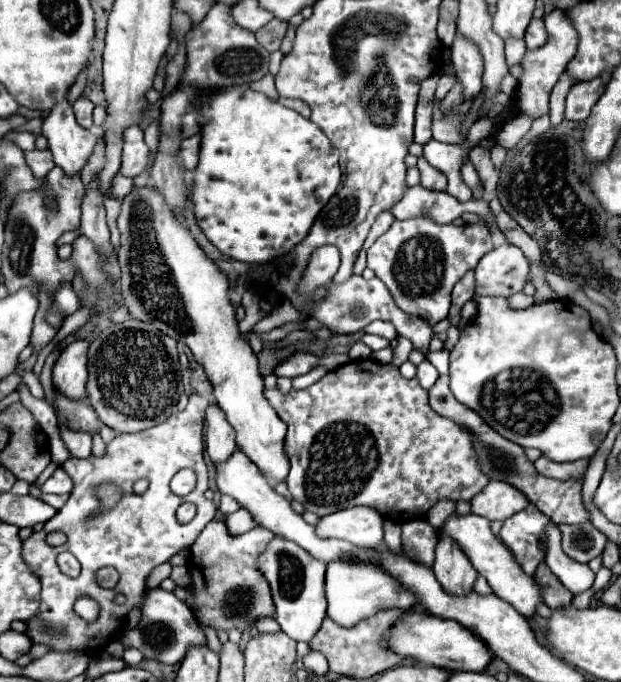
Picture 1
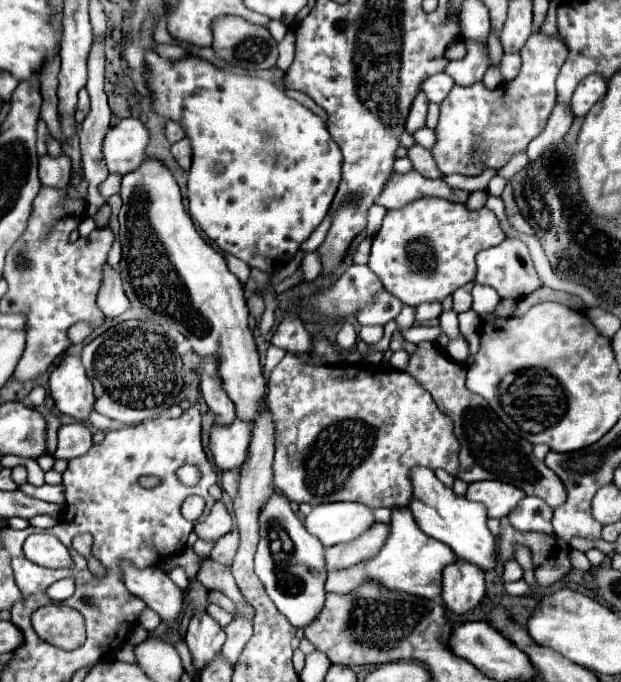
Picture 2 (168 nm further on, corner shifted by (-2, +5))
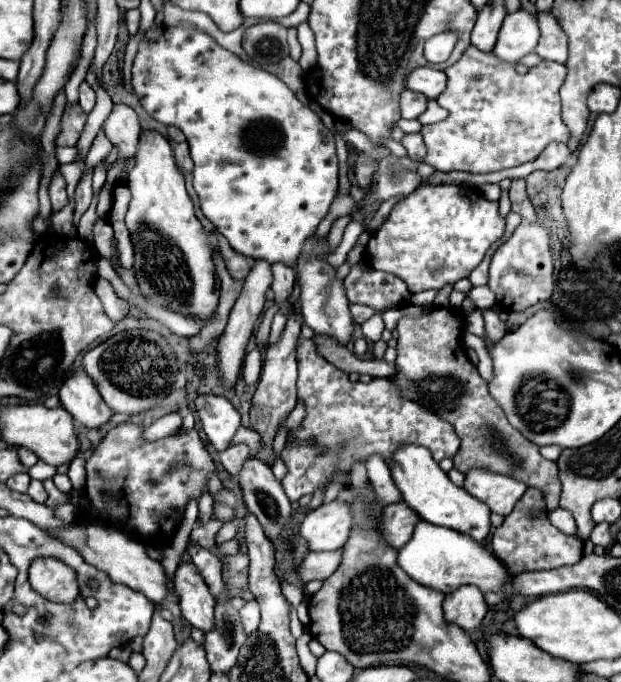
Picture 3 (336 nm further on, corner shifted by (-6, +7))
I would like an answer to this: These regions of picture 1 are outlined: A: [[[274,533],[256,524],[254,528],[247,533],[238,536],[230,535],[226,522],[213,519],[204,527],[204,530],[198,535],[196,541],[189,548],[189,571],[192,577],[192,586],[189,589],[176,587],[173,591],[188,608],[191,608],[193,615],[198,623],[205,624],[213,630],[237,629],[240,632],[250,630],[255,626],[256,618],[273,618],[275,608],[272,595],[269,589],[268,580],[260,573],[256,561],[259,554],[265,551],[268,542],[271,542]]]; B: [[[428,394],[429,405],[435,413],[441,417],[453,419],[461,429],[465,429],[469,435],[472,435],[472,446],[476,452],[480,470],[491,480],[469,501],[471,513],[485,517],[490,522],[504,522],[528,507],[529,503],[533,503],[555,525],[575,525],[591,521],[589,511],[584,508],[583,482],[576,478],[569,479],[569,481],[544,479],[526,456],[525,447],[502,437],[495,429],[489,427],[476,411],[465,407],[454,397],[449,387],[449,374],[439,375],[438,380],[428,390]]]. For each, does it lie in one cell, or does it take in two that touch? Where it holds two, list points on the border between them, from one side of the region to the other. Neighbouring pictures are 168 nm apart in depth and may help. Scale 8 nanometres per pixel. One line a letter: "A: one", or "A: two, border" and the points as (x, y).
A: one
B: two, border (491, 480), (503, 480), (511, 484), (529, 502)

